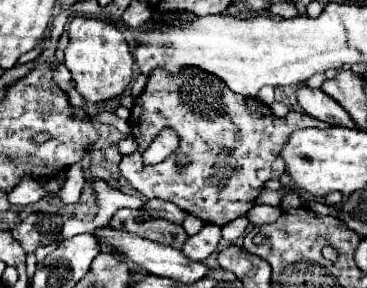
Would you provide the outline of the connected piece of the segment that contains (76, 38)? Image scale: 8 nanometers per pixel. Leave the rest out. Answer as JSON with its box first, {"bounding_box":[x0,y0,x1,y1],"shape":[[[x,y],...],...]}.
{"bounding_box":[64,16,134,104],"shape":[[[76,16],[70,22],[70,44],[66,48],[64,66],[70,70],[76,90],[86,98],[86,102],[98,104],[120,96],[132,80],[134,58],[130,56],[130,46],[126,44],[122,32],[102,20]]]}

